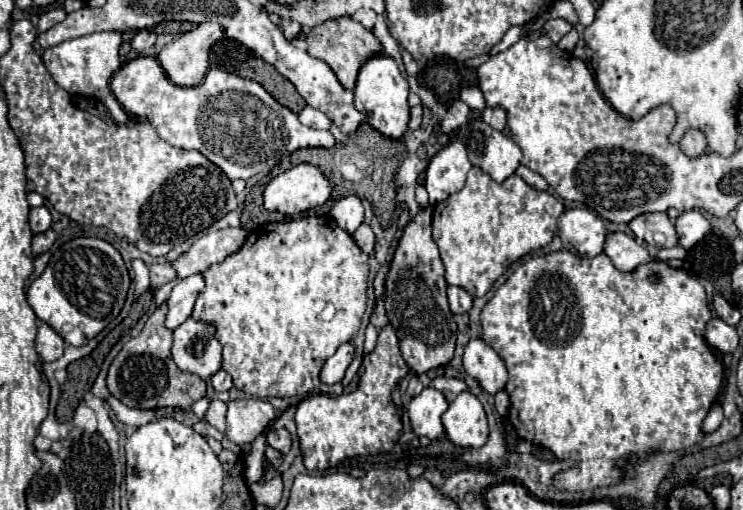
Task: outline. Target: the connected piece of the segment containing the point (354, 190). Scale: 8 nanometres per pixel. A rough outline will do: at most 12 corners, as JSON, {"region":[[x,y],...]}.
{"region":[[366,122],[334,148],[302,148],[314,164],[334,182],[332,198],[374,204],[382,228],[396,212],[394,174],[402,140]]}

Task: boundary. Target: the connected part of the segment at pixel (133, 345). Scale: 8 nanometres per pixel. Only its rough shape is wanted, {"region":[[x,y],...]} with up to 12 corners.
{"region":[[166,304],[108,370],[128,408],[190,408],[200,376],[176,368]]}

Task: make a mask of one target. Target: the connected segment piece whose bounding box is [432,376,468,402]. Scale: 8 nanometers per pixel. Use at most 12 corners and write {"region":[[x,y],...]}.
{"region":[[434,378],[432,386],[452,402],[460,392],[466,392],[460,378]]}

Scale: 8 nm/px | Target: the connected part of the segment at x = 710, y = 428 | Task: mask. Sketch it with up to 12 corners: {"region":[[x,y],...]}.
{"region":[[714,404],[703,421],[706,433],[714,432],[724,419],[720,404]]}

